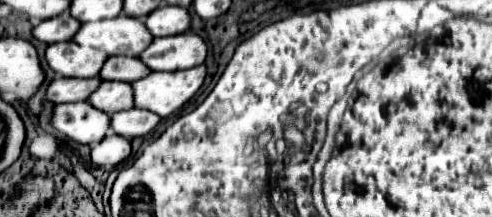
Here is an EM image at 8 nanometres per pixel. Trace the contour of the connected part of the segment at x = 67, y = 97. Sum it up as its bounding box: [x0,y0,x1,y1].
[47,77,101,103]

